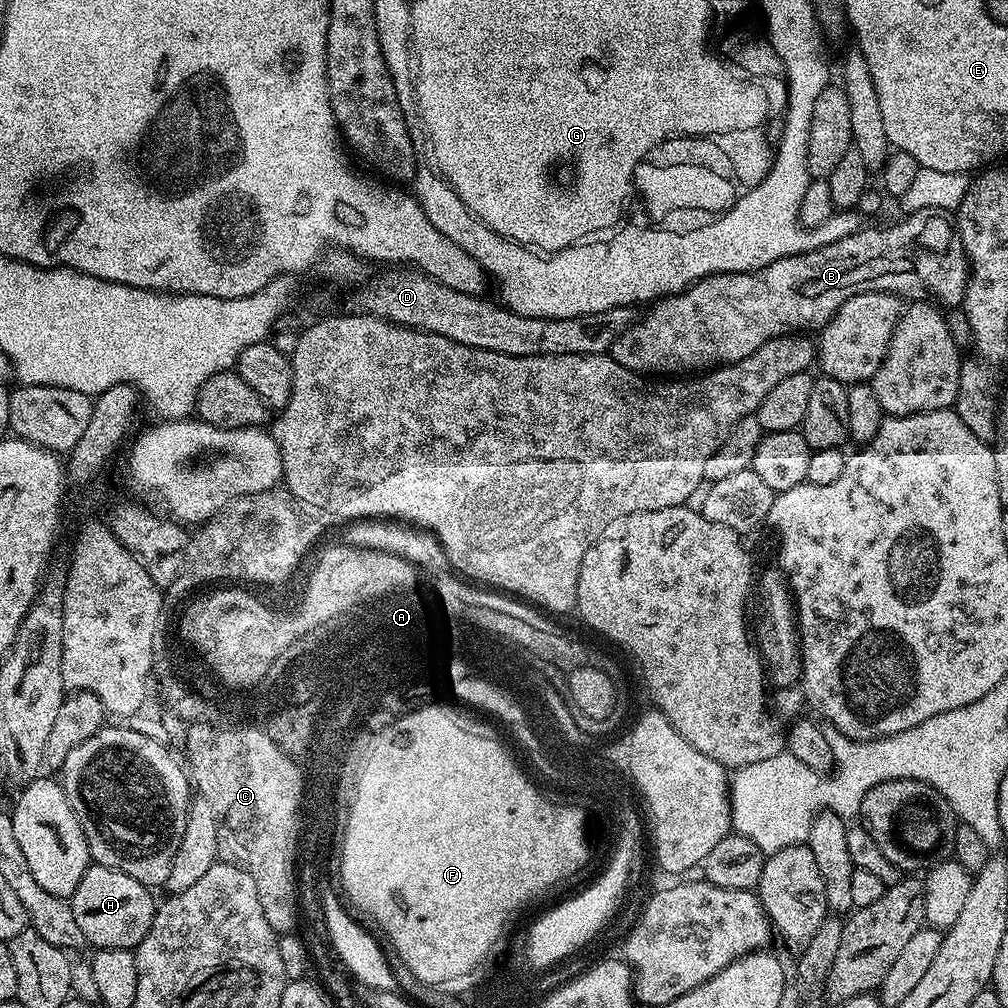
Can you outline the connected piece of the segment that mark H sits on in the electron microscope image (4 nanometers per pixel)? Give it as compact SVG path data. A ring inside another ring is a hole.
M93 863L89 865L79 880L75 893L70 897L70 903L74 910L74 918L77 919L78 926L82 929L85 941L95 949L126 949L134 950L145 940L153 924L155 916L156 901L154 902L151 889L137 879L132 878L116 868L106 867L105 864Z

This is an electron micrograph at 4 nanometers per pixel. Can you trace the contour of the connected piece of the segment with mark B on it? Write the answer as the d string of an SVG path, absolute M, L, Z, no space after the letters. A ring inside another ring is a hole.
M927 208L921 212L909 212L897 224L892 224L889 228L869 228L864 226L859 232L850 234L848 238L838 240L838 242L830 242L821 248L810 248L802 254L794 254L793 256L783 256L774 262L770 262L766 266L762 266L753 272L719 272L713 276L707 276L696 281L695 284L684 289L682 292L674 292L671 296L663 297L651 305L652 308L648 313L641 315L635 324L620 335L614 342L611 350L611 357L617 360L622 366L626 366L626 370L638 372L641 374L692 374L697 370L711 370L721 367L725 364L733 364L742 358L746 358L750 354L754 354L754 350L758 350L758 346L762 346L766 342L770 342L779 336L789 334L804 334L813 328L819 330L828 323L828 319L833 316L840 307L850 298L854 298L858 294L866 294L867 292L888 292L892 296L898 296L908 302L931 302L936 306L943 306L945 309L952 310L957 306L963 305L964 291L968 285L968 256L964 253L964 247L960 245L960 237L957 236L955 227L950 223L949 217L941 214L937 209Z

